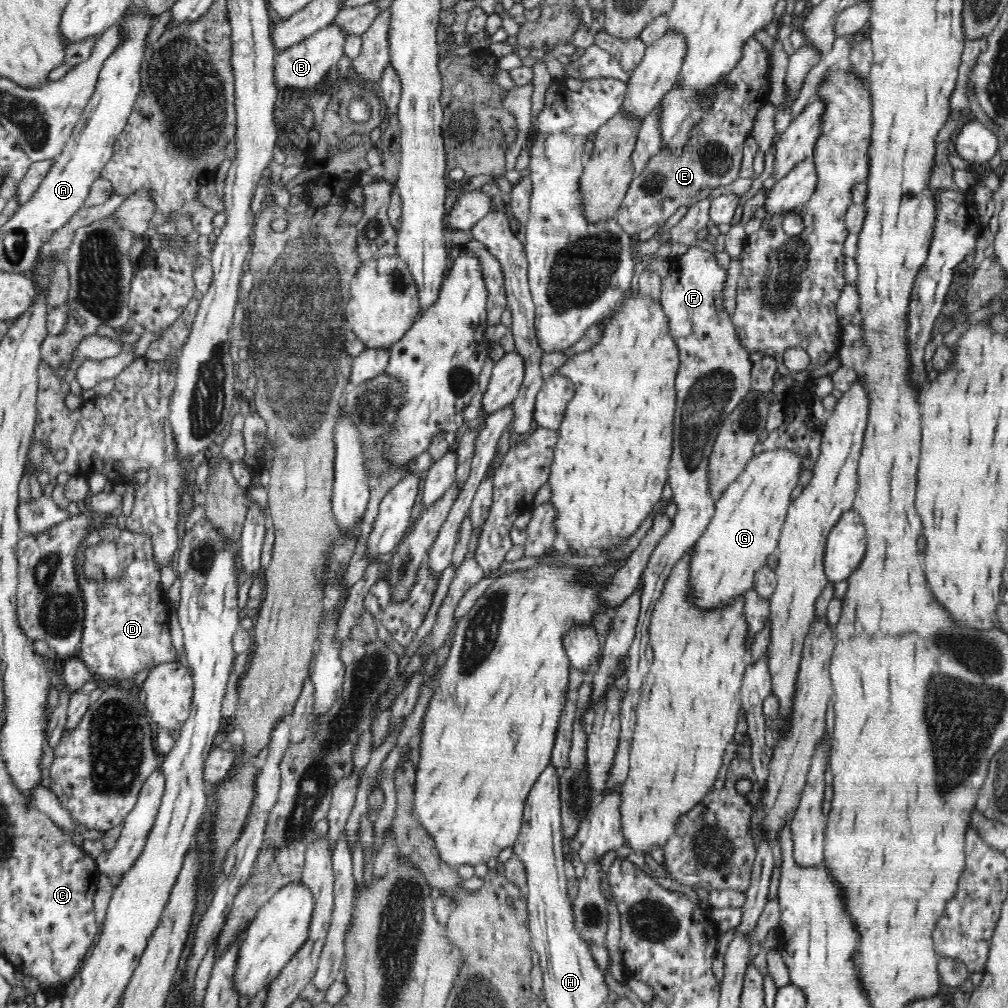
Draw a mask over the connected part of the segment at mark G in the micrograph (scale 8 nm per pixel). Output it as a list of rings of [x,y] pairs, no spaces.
[[[792,449],[767,450],[753,456],[746,469],[726,488],[722,498],[715,502],[715,513],[702,537],[692,548],[690,558],[691,600],[695,608],[722,609],[734,602],[734,597],[743,597],[753,589],[755,574],[762,567],[770,553],[777,552],[779,539],[787,511],[791,506],[791,494],[799,485],[802,459]]]

